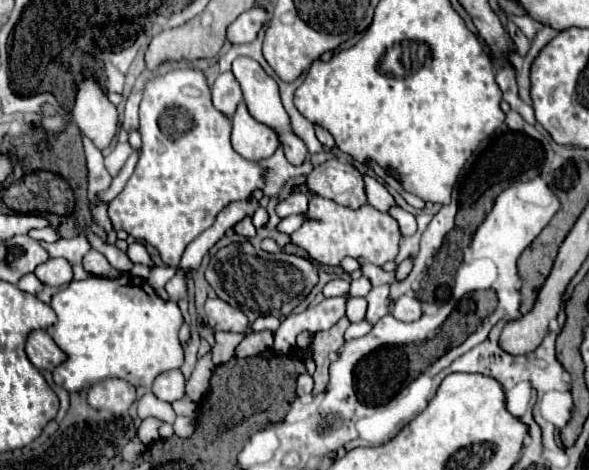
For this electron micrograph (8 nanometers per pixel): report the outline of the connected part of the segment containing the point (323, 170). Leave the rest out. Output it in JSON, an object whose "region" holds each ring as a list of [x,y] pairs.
{"region":[[[337,157],[317,165],[303,185],[293,187],[293,193],[315,193],[353,211],[367,203],[363,175],[351,163],[343,163]]]}

